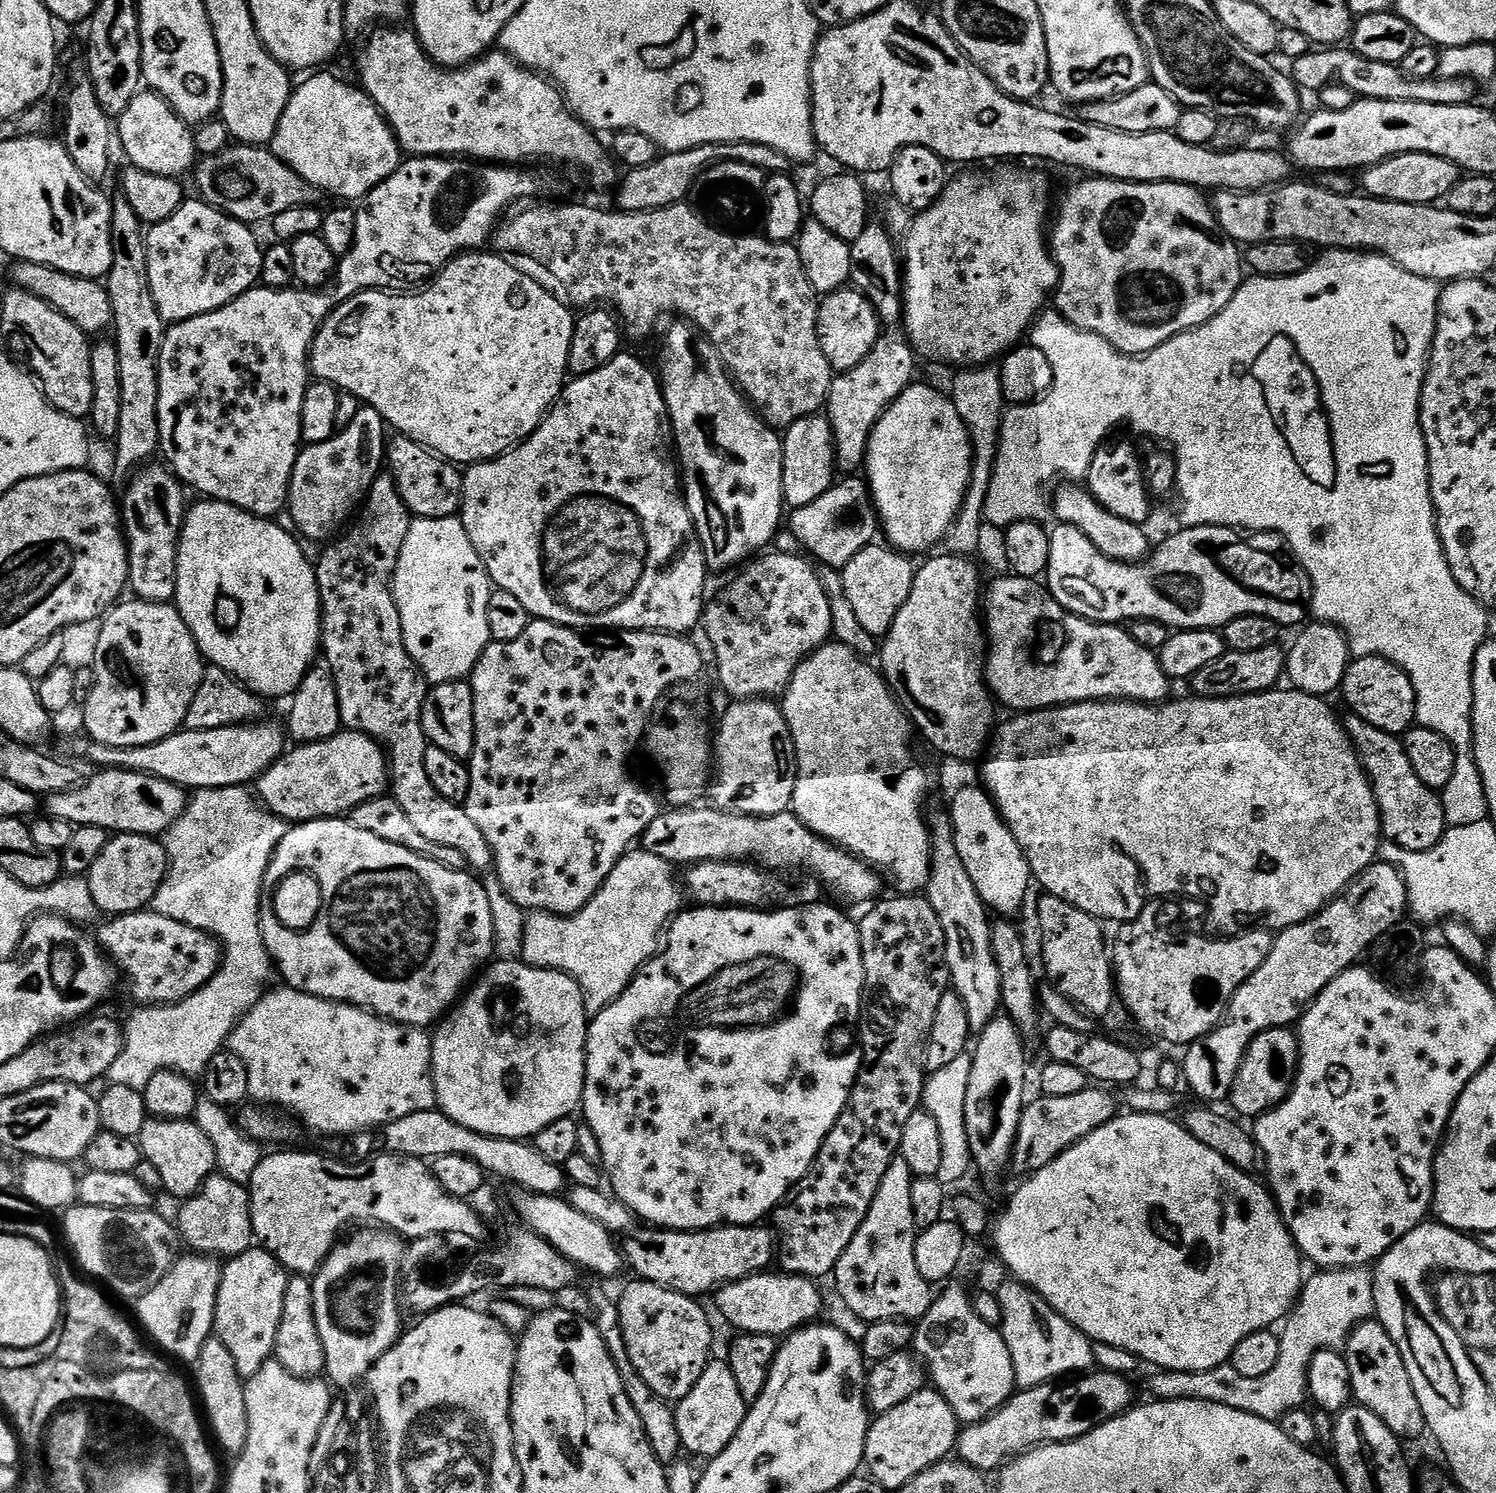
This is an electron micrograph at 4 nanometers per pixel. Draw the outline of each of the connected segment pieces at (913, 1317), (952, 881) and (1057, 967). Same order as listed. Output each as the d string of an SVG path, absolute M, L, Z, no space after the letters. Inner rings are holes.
M899 1158L890 1162L890 1170L882 1177L882 1186L874 1194L874 1202L858 1226L858 1234L850 1238L846 1254L838 1258L834 1281L844 1304L863 1322L895 1320L919 1322L930 1310L934 1299L933 1285L918 1274L914 1209L910 1202L910 1186L914 1177L910 1166Z
M944 810L933 816L931 813L927 821L928 830L932 833L932 861L926 895L946 934L946 962L951 991L965 1002L970 1032L979 1034L1002 1012L1002 978L998 974L998 962L994 962L994 950L990 946L990 912L970 880L965 863L958 856L949 813Z
M1047 894L1041 895L1041 900L1036 904L1036 916L1040 919L1040 936L1044 939L1044 968L1048 971L1047 978L1050 981L1050 984L1060 991L1066 998L1070 999L1083 1011L1084 1013L1089 1014L1093 1018L1101 1018L1112 1008L1112 1000L1114 1004L1114 973L1112 971L1112 961L1110 959L1109 949L1106 947L1106 940L1104 944L1104 932L1100 927L1102 927L1101 921L1095 916L1086 914L1082 910L1078 910L1078 906L1074 906L1070 902L1066 902L1062 898L1057 896L1050 896Z

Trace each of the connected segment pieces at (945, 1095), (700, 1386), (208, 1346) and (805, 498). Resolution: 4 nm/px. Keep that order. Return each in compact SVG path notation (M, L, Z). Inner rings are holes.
M968 1054L947 1063L937 1072L931 1073L924 1082L923 1111L938 1122L938 1131L942 1138L942 1166L938 1166L936 1179L945 1186L956 1184L969 1171L973 1171L972 1151L966 1138L966 1090L970 1086L972 1057Z
M709 1359L706 1370L702 1370L702 1378L694 1382L694 1390L690 1390L690 1394L679 1400L674 1408L683 1451L692 1456L711 1458L722 1454L722 1450L730 1446L734 1434L738 1434L749 1410L742 1398L742 1390L738 1390L738 1382L734 1382L730 1366L723 1359L716 1359Z
M213 1334L205 1342L204 1349L200 1351L199 1358L194 1362L194 1368L196 1368L197 1384L195 1387L198 1389L198 1396L202 1401L202 1412L210 1425L215 1443L217 1445L220 1443L226 1451L232 1452L231 1454L243 1452L248 1437L245 1381L241 1380L238 1374L238 1366L234 1366L234 1358L230 1355L230 1350L226 1350L226 1346L222 1346L222 1342Z
M817 414L815 416L807 416L798 422L794 422L783 433L782 443L784 445L784 461L782 462L784 503L789 509L810 506L810 502L814 502L814 498L822 498L822 494L826 494L826 490L832 487L834 483L832 475L837 475L838 472L836 466L836 448L832 445L832 427L827 415Z

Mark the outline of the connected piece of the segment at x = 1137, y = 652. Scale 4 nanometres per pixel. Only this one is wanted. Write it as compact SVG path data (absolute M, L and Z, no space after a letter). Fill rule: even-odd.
M1007 575L994 581L989 588L987 585L982 596L982 620L986 625L986 659L982 671L989 692L999 703L1001 700L1006 707L1022 713L1059 708L1062 704L1081 704L1087 700L1135 700L1138 704L1158 704L1169 699L1170 681L1153 649L1134 642L1123 627L1095 624L1067 612L1043 583L1027 580L1024 576Z

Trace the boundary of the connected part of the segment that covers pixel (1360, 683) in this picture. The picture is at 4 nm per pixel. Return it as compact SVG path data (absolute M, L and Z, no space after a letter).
M1361 656L1353 659L1345 670L1342 685L1344 700L1349 704L1351 715L1370 722L1370 726L1378 726L1378 730L1388 732L1392 736L1403 737L1409 728L1416 724L1416 695L1414 686L1407 674L1397 664L1381 656Z

